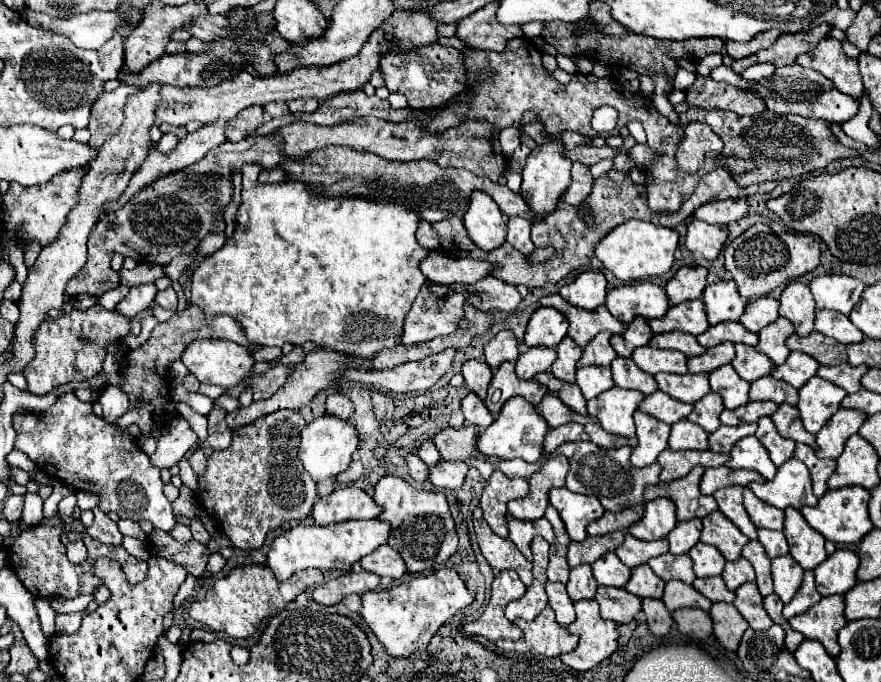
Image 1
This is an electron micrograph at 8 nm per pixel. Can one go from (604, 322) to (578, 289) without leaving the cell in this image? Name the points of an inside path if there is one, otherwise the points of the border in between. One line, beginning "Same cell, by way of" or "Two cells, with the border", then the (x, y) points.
Two cells, with the border (558, 293), (570, 305), (581, 307), (588, 311), (593, 311), (596, 307), (605, 305)

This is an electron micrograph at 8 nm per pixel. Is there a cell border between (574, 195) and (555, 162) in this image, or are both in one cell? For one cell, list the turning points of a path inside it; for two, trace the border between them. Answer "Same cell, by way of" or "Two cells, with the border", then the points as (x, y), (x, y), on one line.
Two cells, with the border (561, 200), (561, 196), (566, 192), (566, 189), (568, 189), (568, 187), (571, 185), (571, 166), (573, 162)

